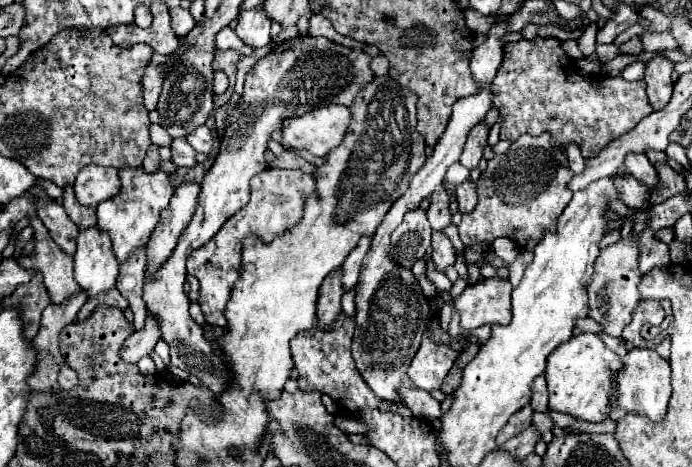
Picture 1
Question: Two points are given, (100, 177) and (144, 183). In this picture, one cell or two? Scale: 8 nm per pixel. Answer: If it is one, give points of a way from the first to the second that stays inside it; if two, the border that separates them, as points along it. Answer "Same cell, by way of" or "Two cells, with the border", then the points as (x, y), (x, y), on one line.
Two cells, with the border (97, 207), (100, 202), (105, 202), (120, 193), (121, 180), (119, 169)

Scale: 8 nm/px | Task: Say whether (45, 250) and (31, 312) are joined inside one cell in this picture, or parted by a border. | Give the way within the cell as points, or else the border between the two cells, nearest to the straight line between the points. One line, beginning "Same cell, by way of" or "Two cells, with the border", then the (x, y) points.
Two cells, with the border (35, 271), (40, 271), (41, 275), (43, 275), (43, 283), (46, 287), (46, 290), (48, 291), (48, 294), (50, 295), (51, 303)

